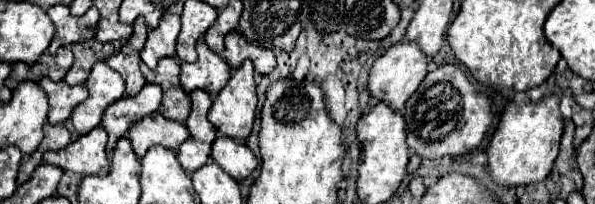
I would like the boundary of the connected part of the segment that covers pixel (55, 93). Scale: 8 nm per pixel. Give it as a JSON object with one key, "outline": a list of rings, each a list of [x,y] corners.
{"outline":[[[43,77],[39,81],[43,91],[49,97],[49,123],[57,125],[71,117],[73,109],[87,99],[87,87],[85,85],[67,85],[65,81],[51,81],[49,77]]]}

